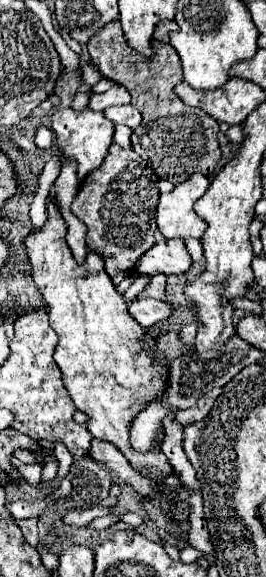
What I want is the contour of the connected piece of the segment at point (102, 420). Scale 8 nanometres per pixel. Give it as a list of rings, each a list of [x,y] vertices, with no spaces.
[[[53,201],[47,203],[47,221],[45,221],[43,229],[27,235],[27,255],[31,261],[31,275],[33,275],[37,289],[41,291],[45,303],[47,303],[49,323],[55,329],[55,333],[59,335],[59,343],[55,347],[55,361],[63,373],[63,381],[65,381],[65,387],[67,387],[73,403],[77,405],[79,411],[83,411],[87,415],[89,433],[95,439],[103,439],[103,441],[113,443],[125,455],[125,459],[131,463],[131,467],[137,473],[151,479],[159,487],[141,499],[143,511],[149,515],[149,519],[157,527],[167,529],[173,537],[181,537],[181,527],[171,517],[171,513],[175,509],[179,509],[179,501],[173,499],[175,495],[169,489],[165,489],[165,483],[163,483],[165,477],[173,473],[169,459],[161,453],[161,443],[163,443],[165,431],[163,429],[157,431],[157,435],[153,437],[153,449],[149,453],[139,453],[129,443],[129,431],[131,431],[131,425],[133,425],[137,413],[143,411],[145,407],[149,407],[151,401],[159,399],[167,389],[165,379],[169,375],[169,361],[161,353],[155,351],[155,339],[149,339],[147,331],[129,315],[127,305],[123,301],[123,295],[115,289],[115,285],[111,283],[111,279],[105,273],[103,257],[97,253],[89,253],[87,261],[83,265],[77,265],[73,255],[71,255],[71,249],[65,241],[65,235],[67,235],[65,221],[59,215]]]

